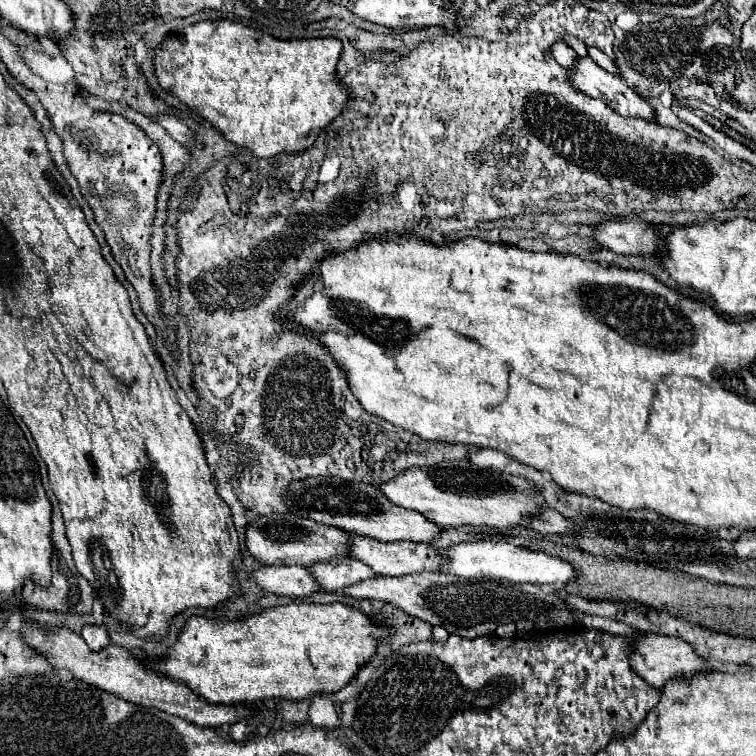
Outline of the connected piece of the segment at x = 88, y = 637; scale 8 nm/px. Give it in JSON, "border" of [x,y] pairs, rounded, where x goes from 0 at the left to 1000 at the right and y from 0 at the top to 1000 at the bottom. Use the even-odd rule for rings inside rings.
{"border":[[[112,825],[110,833],[107,833],[107,841],[112,844],[115,854],[123,860],[123,862],[131,862],[136,857],[144,854],[144,833],[139,825],[134,828],[120,828],[120,825]]]}

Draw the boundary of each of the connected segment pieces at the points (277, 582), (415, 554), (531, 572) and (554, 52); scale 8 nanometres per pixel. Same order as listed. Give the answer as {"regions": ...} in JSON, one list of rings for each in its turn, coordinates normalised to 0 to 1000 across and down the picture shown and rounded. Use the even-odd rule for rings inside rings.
{"regions":[[[[345,749],[329,765],[348,783],[366,788],[401,791],[425,780],[401,749]]],[[[467,709],[459,720],[459,738],[475,741],[501,762],[536,762],[549,757],[578,757],[578,733],[565,717],[499,717],[483,709]]],[[[631,714],[631,717],[610,717],[583,728],[583,757],[610,762],[610,765],[660,765],[679,770],[702,770],[702,772],[750,772],[753,765],[761,762],[758,751],[742,738],[724,735],[718,730],[705,730],[692,722],[681,722],[668,714]]],[[[739,56],[739,58],[731,58],[731,61],[729,61],[729,74],[731,74],[745,90],[753,90],[753,85],[758,85],[758,79],[761,79],[763,71],[761,71],[750,58]]]]}

